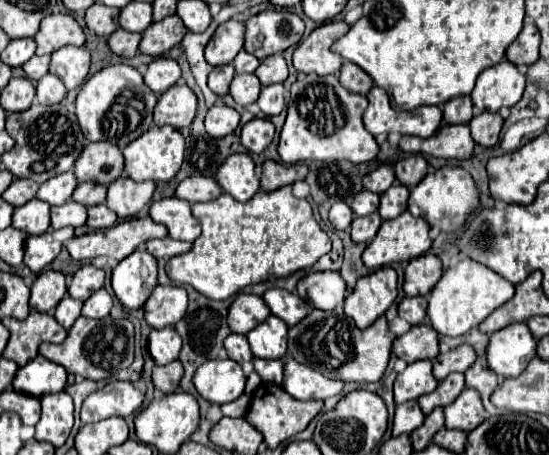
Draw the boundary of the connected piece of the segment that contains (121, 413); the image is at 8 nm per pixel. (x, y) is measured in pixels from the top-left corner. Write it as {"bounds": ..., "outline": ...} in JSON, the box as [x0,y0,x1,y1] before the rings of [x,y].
{"bounds":[80,381,144,423],"outline":[[[112,381],[92,393],[80,411],[82,423],[98,423],[108,417],[128,417],[140,411],[144,393],[128,381]]]}

